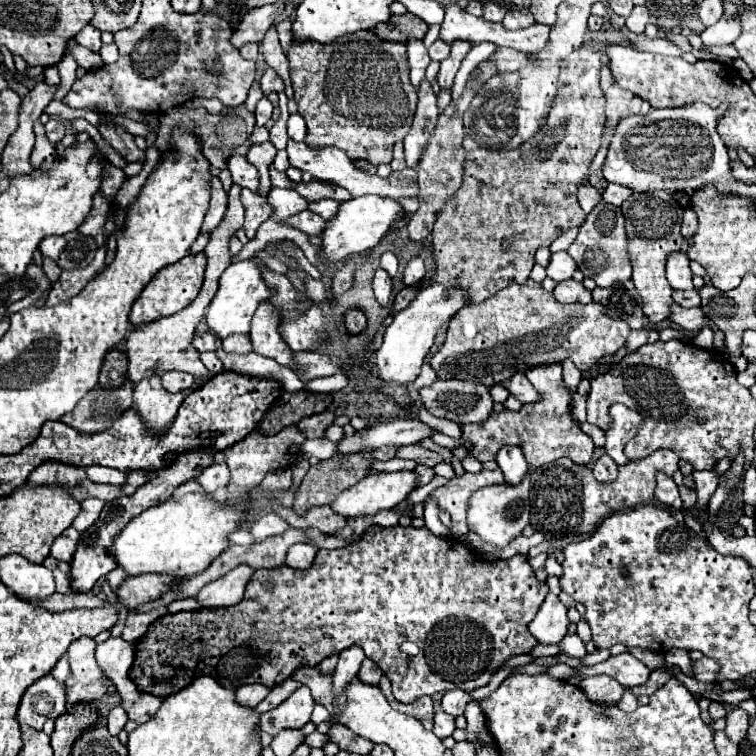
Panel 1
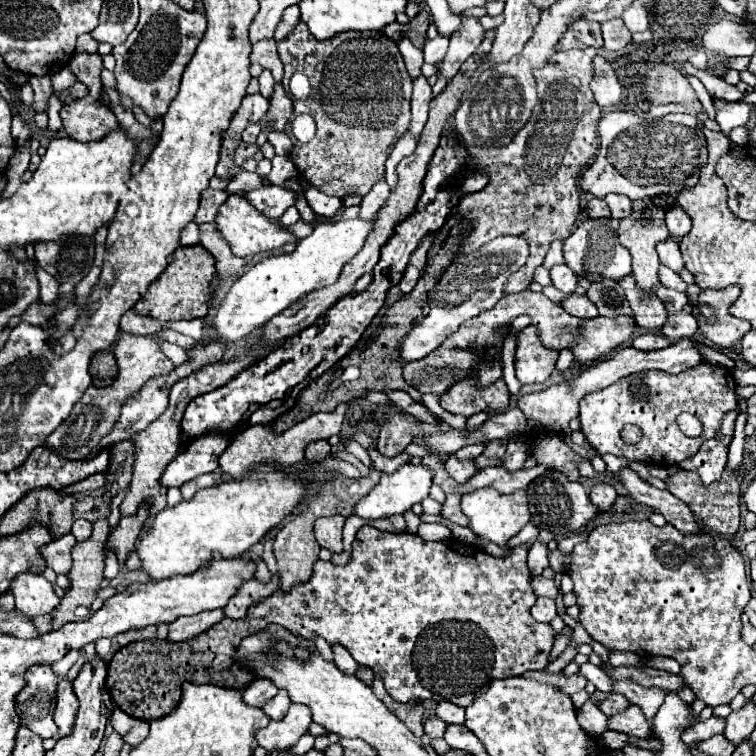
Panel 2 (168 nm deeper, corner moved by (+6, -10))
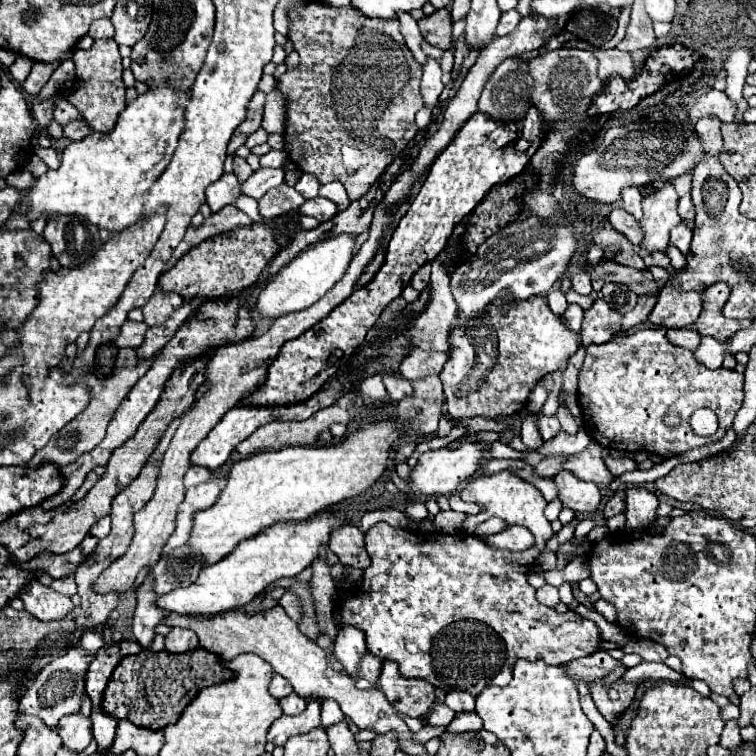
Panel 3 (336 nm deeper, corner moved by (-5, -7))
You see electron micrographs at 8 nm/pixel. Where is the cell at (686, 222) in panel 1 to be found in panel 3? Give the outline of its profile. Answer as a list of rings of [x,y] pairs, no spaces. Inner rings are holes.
[[[683,195],[681,199],[679,199],[679,207],[677,207],[677,211],[679,211],[679,215],[681,215],[681,219],[685,221],[685,223],[693,223],[693,217],[695,217],[695,209],[693,209],[693,203],[691,203],[691,195]]]

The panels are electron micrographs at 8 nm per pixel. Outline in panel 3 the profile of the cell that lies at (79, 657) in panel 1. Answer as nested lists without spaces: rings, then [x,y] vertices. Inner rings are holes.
[[[81,713],[67,715],[59,721],[57,733],[63,739],[63,747],[79,753],[91,743],[91,719],[85,719]]]

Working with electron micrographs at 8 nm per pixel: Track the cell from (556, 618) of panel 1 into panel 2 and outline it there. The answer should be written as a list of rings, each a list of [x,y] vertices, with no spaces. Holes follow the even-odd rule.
[[[538,598],[536,604],[532,606],[532,616],[536,622],[552,622],[552,618],[556,616],[556,604],[550,598]]]

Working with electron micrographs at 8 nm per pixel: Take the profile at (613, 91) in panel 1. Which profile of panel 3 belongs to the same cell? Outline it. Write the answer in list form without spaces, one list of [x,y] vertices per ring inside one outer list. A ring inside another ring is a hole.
[[[599,49],[595,51],[595,57],[599,61],[599,77],[601,81],[607,81],[609,75],[617,73],[623,79],[633,79],[635,67],[631,61],[631,55],[619,49]]]

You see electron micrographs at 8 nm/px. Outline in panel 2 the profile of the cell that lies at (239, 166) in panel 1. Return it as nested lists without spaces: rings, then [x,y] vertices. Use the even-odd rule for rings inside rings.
[[[258,186],[252,190],[244,190],[242,196],[248,198],[248,202],[256,210],[270,218],[280,218],[284,210],[294,204],[294,192],[280,186]]]

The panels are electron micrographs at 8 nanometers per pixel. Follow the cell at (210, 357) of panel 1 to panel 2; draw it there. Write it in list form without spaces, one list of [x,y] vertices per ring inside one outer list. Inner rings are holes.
[[[162,342],[162,352],[174,362],[174,366],[180,366],[180,364],[186,364],[186,360],[190,360],[188,352],[182,350],[180,346],[176,344],[170,344],[170,342]]]

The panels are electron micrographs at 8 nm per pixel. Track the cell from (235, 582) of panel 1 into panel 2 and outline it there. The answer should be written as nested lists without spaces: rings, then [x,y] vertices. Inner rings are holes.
[[[216,608],[216,610],[206,610],[194,616],[180,616],[170,624],[170,632],[168,638],[174,642],[182,642],[188,640],[208,628],[212,628],[214,624],[218,624],[224,618],[224,608]]]

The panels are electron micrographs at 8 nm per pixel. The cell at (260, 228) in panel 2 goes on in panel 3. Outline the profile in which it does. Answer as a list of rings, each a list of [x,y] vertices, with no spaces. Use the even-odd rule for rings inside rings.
[[[225,205],[219,213],[213,213],[209,219],[205,219],[203,225],[199,225],[199,227],[191,225],[191,227],[187,227],[187,233],[185,233],[183,241],[175,249],[175,253],[169,259],[169,263],[165,263],[163,271],[167,271],[171,265],[175,265],[175,261],[179,261],[179,257],[183,257],[189,249],[193,249],[201,241],[207,241],[207,239],[211,239],[215,235],[227,233],[227,231],[239,227],[239,225],[251,225],[251,219],[243,211],[239,211],[237,207]]]

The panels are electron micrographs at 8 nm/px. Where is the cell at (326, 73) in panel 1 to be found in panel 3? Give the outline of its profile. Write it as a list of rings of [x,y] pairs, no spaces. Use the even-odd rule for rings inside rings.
[[[297,1],[289,9],[289,37],[299,53],[299,65],[285,71],[277,79],[279,91],[285,95],[285,151],[303,173],[317,177],[321,185],[341,181],[355,201],[363,197],[395,157],[409,145],[419,131],[415,113],[423,107],[419,91],[421,65],[407,49],[403,39],[395,39],[395,21],[379,21],[363,17],[357,9],[333,7],[321,1]]]

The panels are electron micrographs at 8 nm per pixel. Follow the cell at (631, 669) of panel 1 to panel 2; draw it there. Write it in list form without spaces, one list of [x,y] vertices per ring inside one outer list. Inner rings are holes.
[[[612,680],[612,692],[626,696],[632,704],[638,704],[646,714],[648,722],[652,722],[652,716],[656,714],[666,696],[666,690],[662,688],[644,688],[632,680]]]

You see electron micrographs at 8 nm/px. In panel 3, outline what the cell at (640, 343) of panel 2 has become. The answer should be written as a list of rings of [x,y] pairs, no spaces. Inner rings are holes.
[[[693,327],[669,329],[667,337],[673,345],[679,345],[679,347],[685,347],[685,349],[691,349],[691,351],[695,351],[699,347],[699,341],[701,341],[701,335]]]

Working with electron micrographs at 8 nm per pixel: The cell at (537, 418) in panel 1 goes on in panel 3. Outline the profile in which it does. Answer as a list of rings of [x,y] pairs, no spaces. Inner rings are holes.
[[[535,295],[527,301],[495,301],[491,309],[487,309],[487,317],[479,317],[479,321],[467,321],[463,329],[455,329],[455,333],[449,333],[449,345],[451,353],[449,359],[441,371],[443,389],[447,395],[447,413],[451,417],[511,417],[511,413],[521,413],[527,407],[529,393],[535,387],[539,379],[553,371],[563,371],[567,367],[569,357],[577,351],[579,341],[577,333],[567,329],[563,323],[563,317],[555,315],[549,305],[547,297]]]

